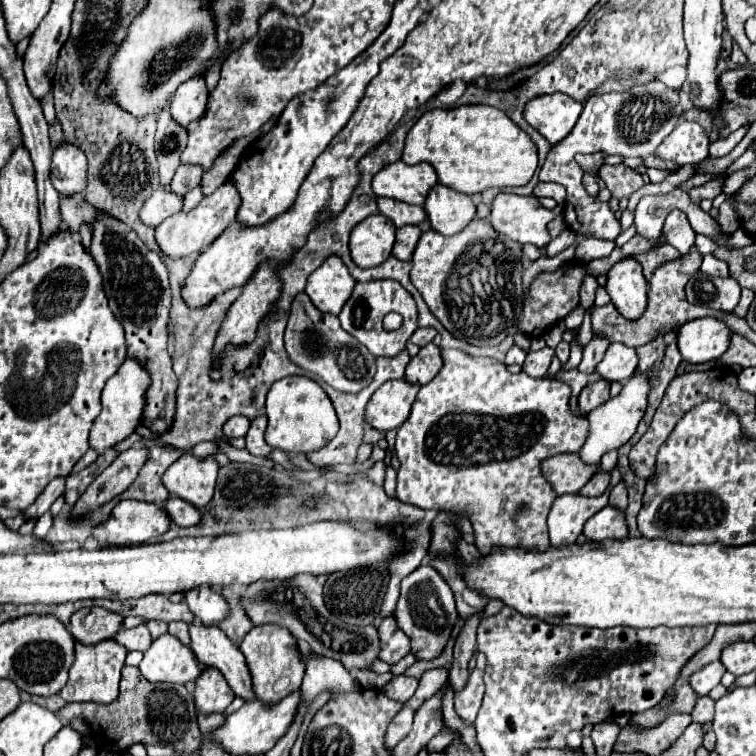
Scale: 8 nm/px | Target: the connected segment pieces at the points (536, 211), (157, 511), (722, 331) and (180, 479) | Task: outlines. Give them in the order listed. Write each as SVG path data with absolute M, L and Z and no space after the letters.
M499 194L493 200L489 222L493 228L521 244L545 248L551 242L547 224L555 218L555 210L547 210L535 196Z
M123 500L113 508L105 524L93 528L93 534L99 546L145 544L151 538L165 534L169 524L171 518L161 504Z
M705 316L685 322L679 330L679 352L693 364L717 360L729 348L733 330L719 318Z
M183 454L167 468L163 484L171 496L177 496L203 510L213 498L217 472L219 464L213 456L197 458L193 454Z

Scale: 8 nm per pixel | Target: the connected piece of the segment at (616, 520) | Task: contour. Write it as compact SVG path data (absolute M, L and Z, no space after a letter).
M607 504L585 522L583 534L593 542L601 542L605 538L627 538L625 512Z

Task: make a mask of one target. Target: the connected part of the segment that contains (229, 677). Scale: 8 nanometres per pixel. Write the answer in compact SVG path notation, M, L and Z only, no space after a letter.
M189 624L191 634L191 650L203 666L217 668L235 696L245 702L253 702L257 696L251 688L251 674L245 664L245 656L241 650L215 626L205 624Z

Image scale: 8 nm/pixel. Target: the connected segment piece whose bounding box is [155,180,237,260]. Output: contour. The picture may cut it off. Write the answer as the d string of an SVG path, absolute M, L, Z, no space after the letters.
M227 180L221 188L217 188L217 192L205 196L195 210L177 212L177 216L171 216L169 220L161 222L161 226L155 228L155 240L159 244L159 250L173 260L199 254L229 228L235 214L237 214L237 192L233 192L233 184L229 184Z

